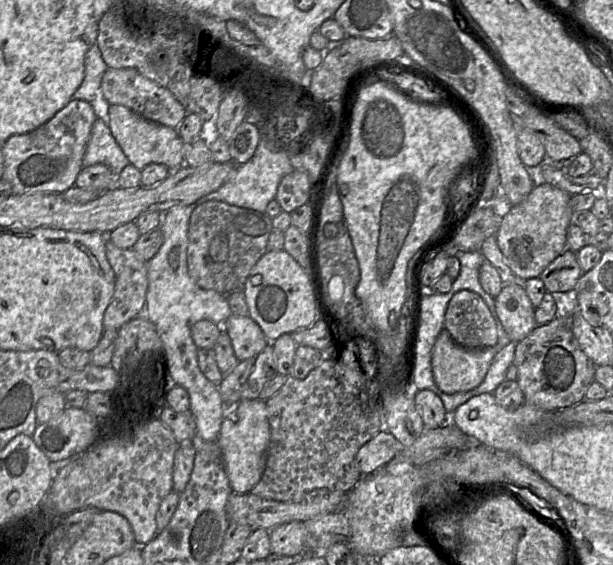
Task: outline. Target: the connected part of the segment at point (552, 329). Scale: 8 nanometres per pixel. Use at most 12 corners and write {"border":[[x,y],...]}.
{"border":[[571,312],[537,325],[513,364],[525,403],[574,406],[596,366],[572,332]]}

